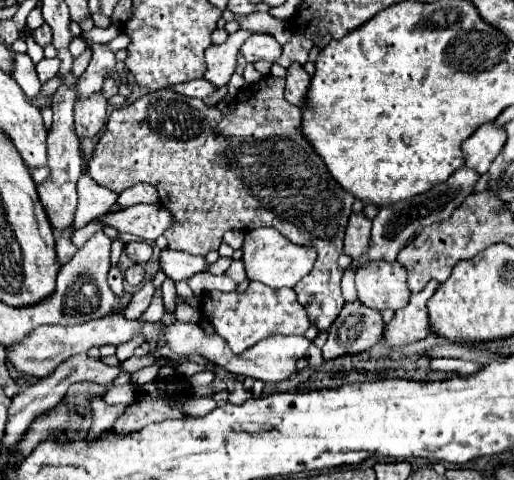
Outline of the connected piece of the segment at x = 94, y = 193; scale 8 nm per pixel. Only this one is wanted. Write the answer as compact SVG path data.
M81 175L79 183L77 183L77 193L79 193L79 205L77 205L77 213L75 213L75 221L73 221L73 225L77 229L87 225L91 219L107 213L109 207L119 197L119 193L99 187L89 175Z

